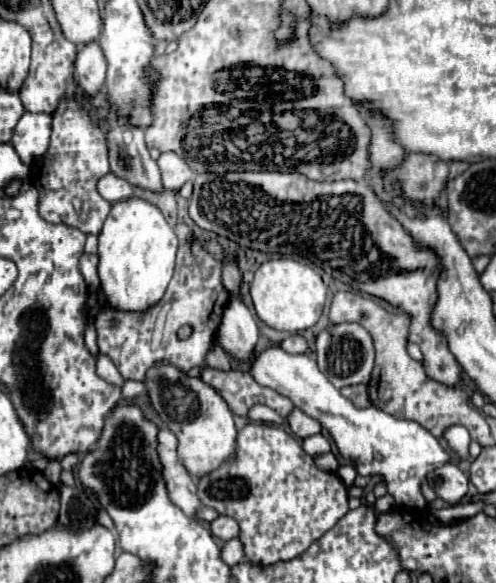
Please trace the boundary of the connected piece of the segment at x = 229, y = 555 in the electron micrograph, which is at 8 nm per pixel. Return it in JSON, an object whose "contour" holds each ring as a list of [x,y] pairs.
{"contour":[[[238,538],[224,542],[224,546],[220,548],[220,558],[222,558],[228,566],[234,566],[234,564],[242,562],[244,554],[242,554],[242,544],[238,542]]]}

